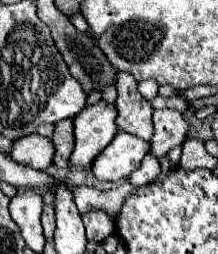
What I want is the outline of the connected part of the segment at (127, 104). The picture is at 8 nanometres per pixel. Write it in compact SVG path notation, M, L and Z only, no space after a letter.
M117 72L117 126L129 134L135 134L143 140L151 140L153 136L153 122L151 122L151 114L153 108L151 104L139 94L137 90L137 82L135 78L131 78L131 74L123 74Z

